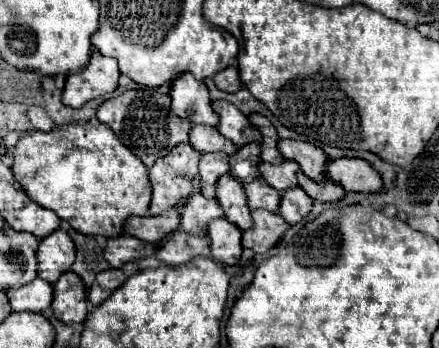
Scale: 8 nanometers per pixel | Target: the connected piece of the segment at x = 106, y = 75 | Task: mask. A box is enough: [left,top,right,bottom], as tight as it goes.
[62,50,118,108]

